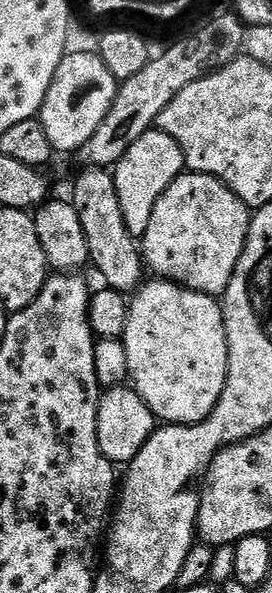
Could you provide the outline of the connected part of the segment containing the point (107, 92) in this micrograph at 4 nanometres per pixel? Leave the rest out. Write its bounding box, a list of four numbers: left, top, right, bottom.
[40,50,119,153]

